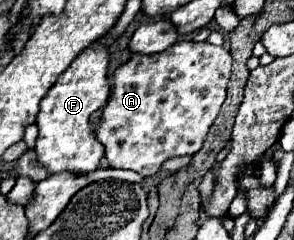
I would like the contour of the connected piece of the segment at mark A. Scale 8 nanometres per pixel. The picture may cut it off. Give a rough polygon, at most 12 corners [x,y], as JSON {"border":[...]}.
{"border":[[183,40],[115,70],[95,124],[141,176],[199,152],[231,54]]}

